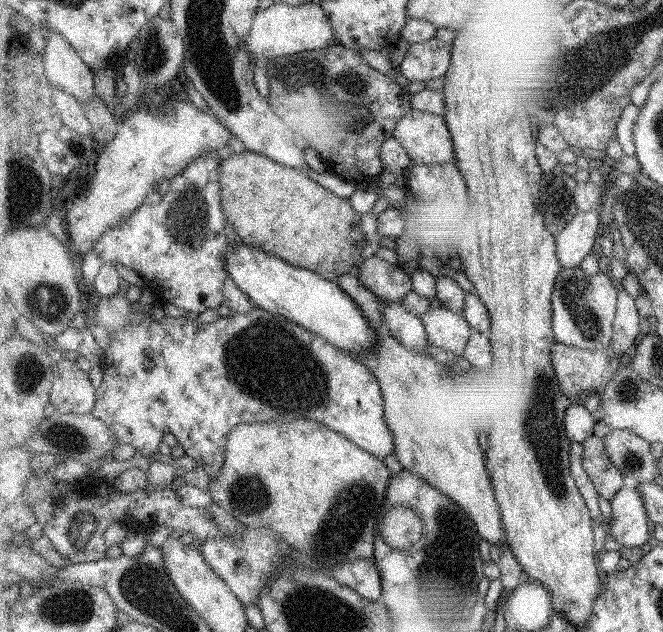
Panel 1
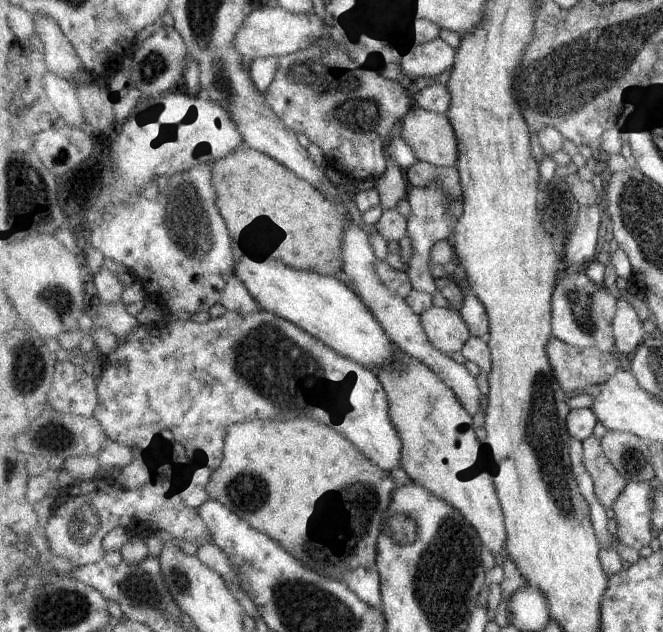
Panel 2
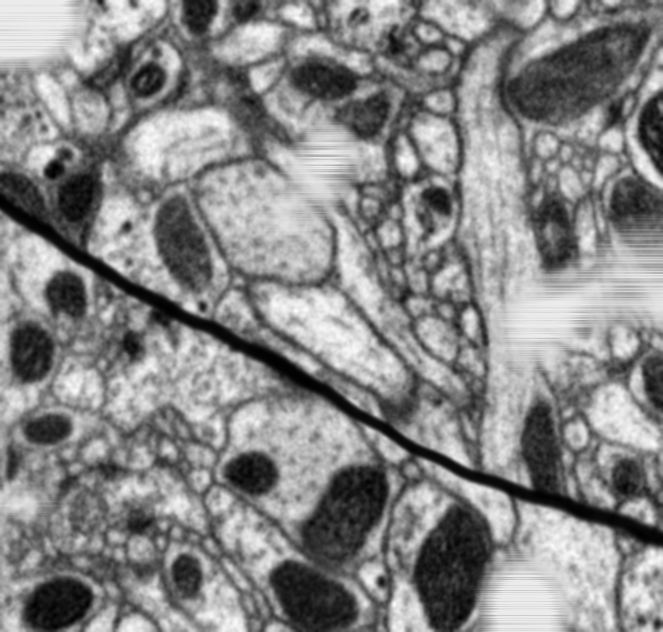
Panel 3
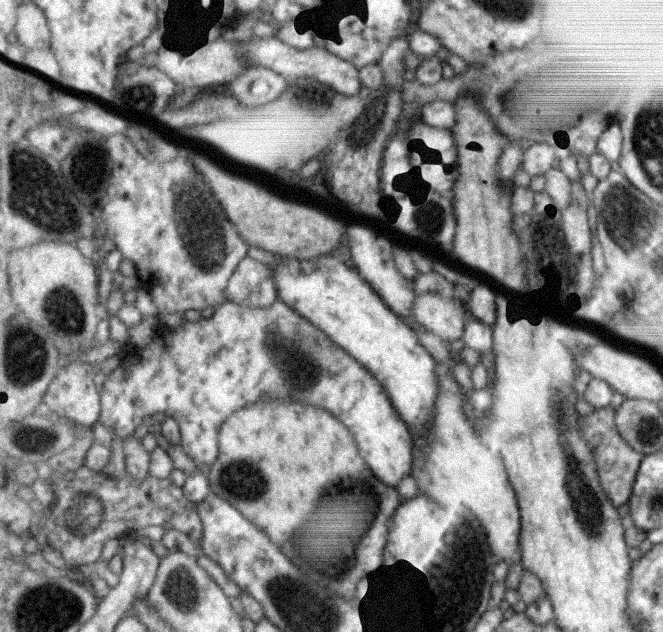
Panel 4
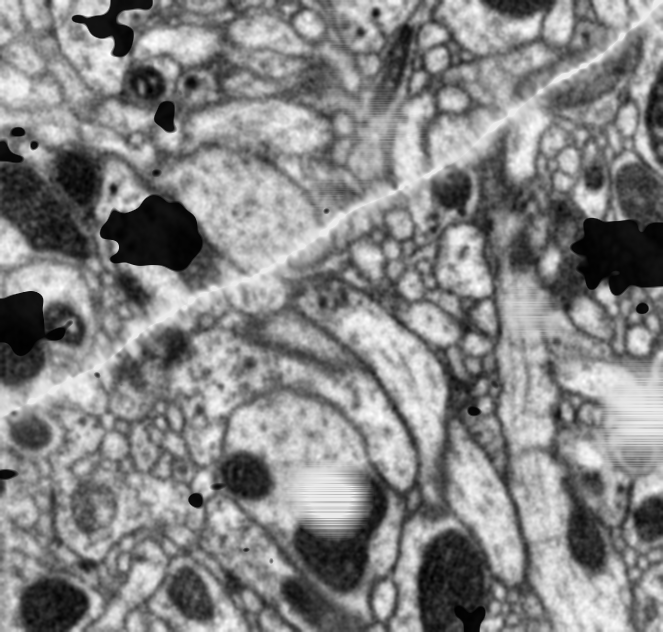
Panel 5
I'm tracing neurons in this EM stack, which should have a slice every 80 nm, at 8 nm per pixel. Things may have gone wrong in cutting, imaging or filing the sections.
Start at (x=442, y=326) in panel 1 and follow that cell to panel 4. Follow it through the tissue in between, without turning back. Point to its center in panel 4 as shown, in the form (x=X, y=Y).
(x=442, y=314)

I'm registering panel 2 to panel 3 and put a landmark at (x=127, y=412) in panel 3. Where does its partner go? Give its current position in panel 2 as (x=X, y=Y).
(x=122, y=423)

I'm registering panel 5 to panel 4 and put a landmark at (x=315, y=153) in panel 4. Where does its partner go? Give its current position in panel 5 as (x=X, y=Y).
(x=324, y=131)

